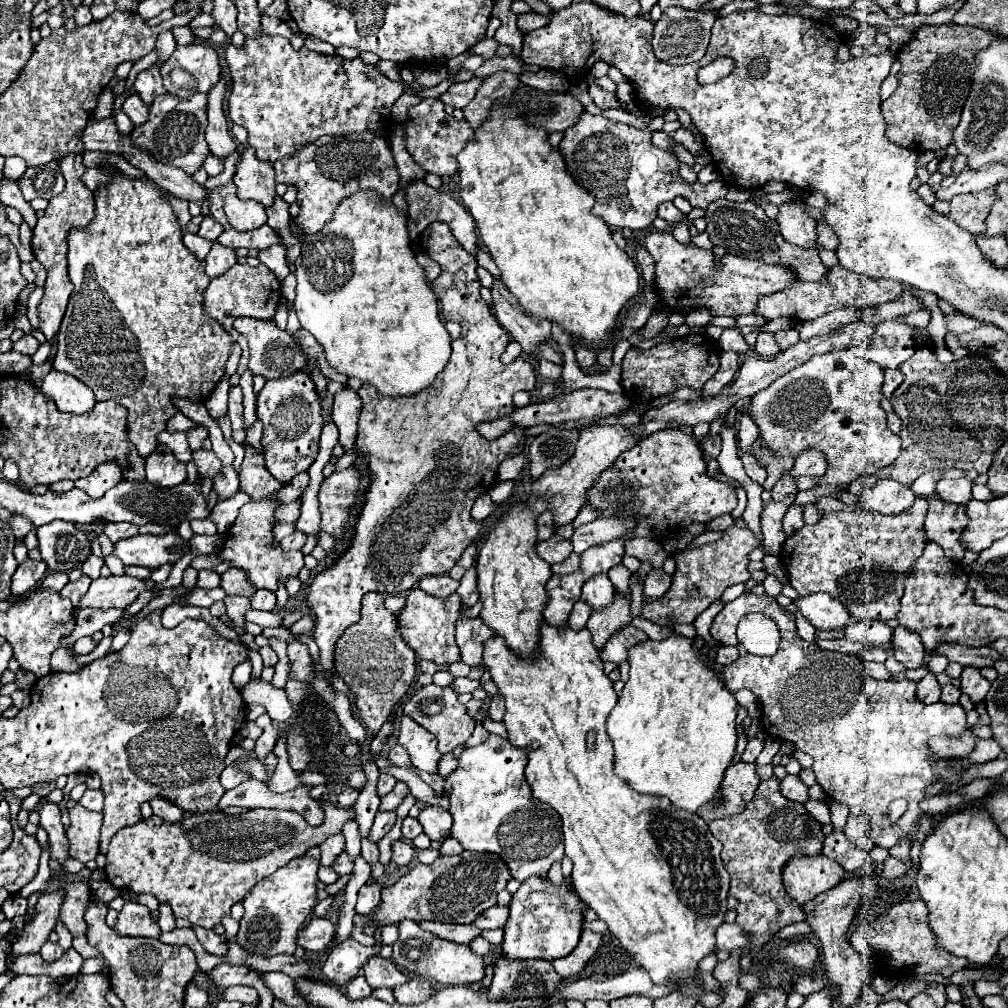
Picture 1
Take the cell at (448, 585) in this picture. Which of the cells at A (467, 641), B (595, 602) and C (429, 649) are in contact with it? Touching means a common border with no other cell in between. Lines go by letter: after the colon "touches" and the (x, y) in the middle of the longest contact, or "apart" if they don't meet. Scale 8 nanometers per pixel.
A: apart
B: apart
C: touches (433, 595)

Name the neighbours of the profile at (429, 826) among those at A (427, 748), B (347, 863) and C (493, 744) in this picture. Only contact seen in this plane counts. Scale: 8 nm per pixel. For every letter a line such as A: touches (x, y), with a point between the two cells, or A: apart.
A: apart
B: apart
C: touches (453, 821)

